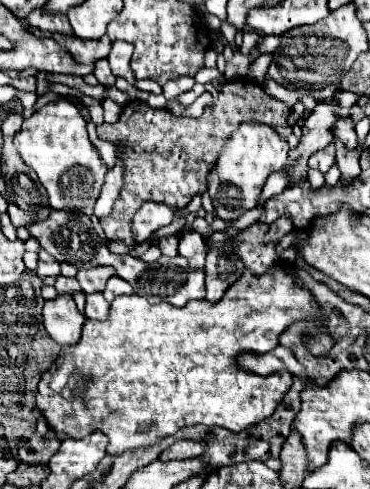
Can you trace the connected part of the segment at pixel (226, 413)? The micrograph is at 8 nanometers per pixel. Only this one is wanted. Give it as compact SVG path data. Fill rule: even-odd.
M283 269L269 271L265 275L253 275L245 271L237 283L229 287L221 301L189 301L185 307L173 307L165 301L149 303L139 295L121 295L111 303L109 317L105 321L87 319L83 325L81 341L71 347L63 347L55 365L41 375L37 407L45 415L53 433L69 437L85 437L93 431L103 431L109 437L107 453L121 455L127 449L149 447L159 439L177 433L181 427L195 423L207 427L225 427L229 431L241 431L261 419L267 419L281 403L283 395L293 383L289 371L261 377L237 367L241 353L263 355L277 347L279 335L287 331L295 321L317 317L319 307L313 295L295 283L295 275ZM71 359L71 373L65 379L61 391L53 391L49 381L63 361Z

